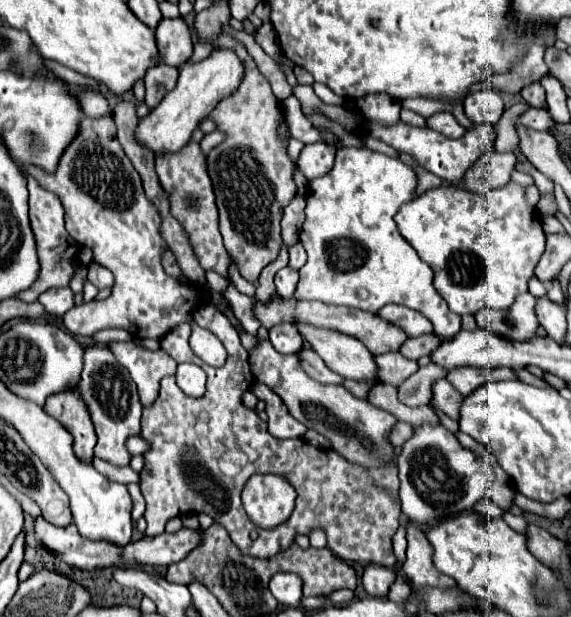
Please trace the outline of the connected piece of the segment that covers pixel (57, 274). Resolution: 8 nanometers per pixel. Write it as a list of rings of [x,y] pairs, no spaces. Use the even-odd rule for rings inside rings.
[[[27,176],[27,190],[29,190],[29,218],[31,218],[31,228],[33,228],[33,234],[37,240],[41,274],[29,290],[19,294],[19,298],[23,302],[35,302],[39,298],[39,294],[43,294],[49,288],[69,286],[71,274],[73,274],[73,264],[79,258],[77,252],[81,250],[81,244],[77,244],[65,230],[65,210],[63,210],[63,204],[59,202],[59,198],[53,192],[43,190],[39,186],[39,182],[29,176]]]

